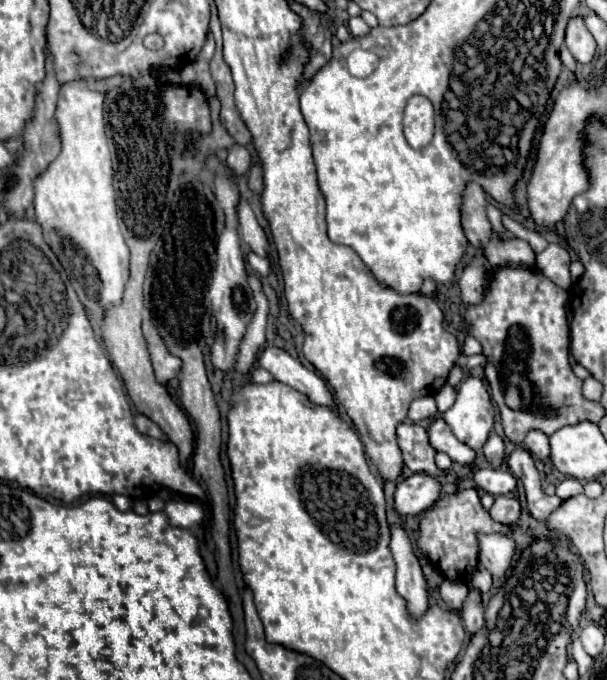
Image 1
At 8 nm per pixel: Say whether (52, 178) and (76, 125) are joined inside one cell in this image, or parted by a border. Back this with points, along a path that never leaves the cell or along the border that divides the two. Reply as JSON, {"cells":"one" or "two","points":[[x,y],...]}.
{"cells":"one","points":[[85,157]]}

